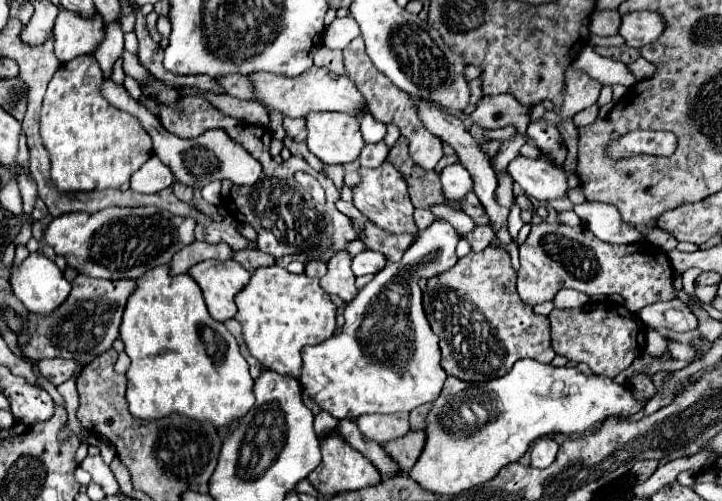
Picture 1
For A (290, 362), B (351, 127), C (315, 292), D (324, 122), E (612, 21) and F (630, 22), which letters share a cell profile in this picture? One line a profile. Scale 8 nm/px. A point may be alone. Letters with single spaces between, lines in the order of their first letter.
A C
B D
E
F

